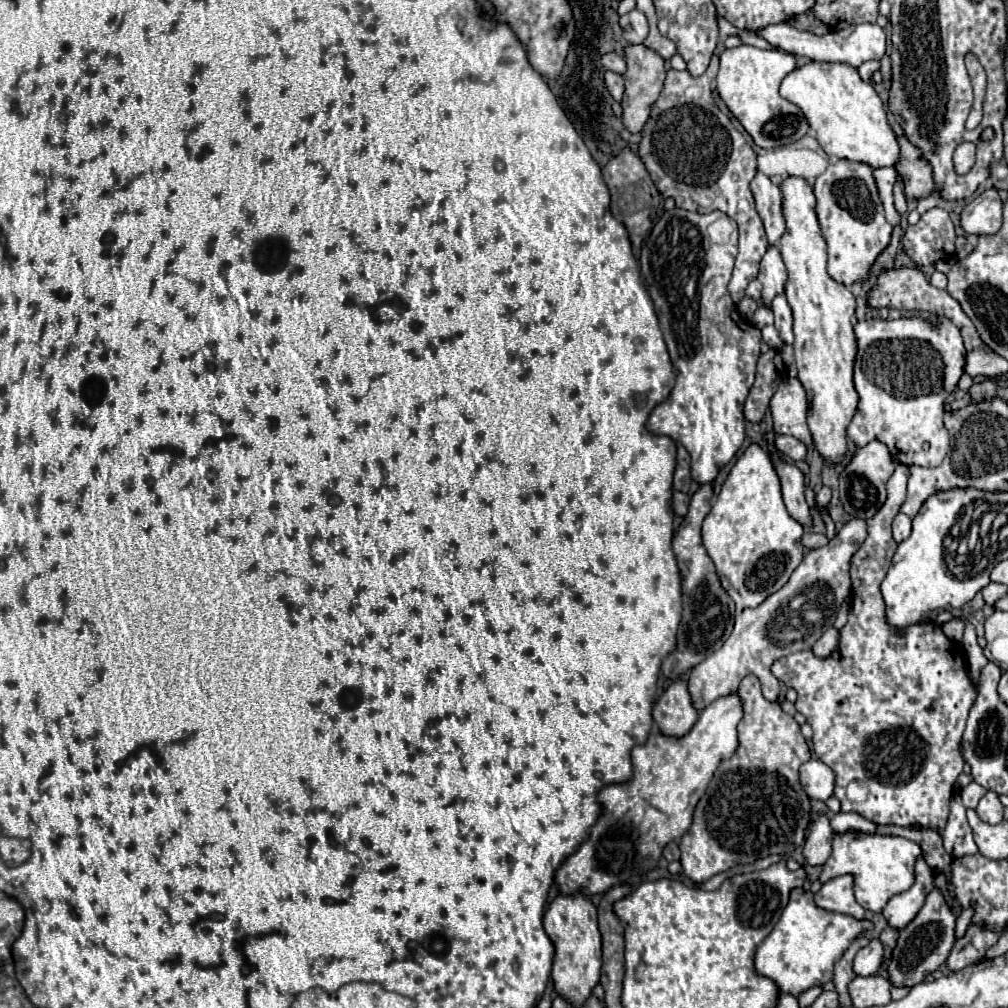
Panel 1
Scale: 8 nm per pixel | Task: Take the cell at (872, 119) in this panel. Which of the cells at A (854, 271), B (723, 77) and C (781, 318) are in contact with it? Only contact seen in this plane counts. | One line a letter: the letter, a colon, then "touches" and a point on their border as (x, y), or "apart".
A: touches (853, 161)
B: touches (791, 101)
C: apart

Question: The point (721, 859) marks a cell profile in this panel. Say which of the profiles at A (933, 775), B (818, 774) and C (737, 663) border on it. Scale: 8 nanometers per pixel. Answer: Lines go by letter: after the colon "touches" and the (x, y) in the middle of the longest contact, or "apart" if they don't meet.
A: touches (811, 748)
B: touches (800, 780)
C: touches (760, 685)

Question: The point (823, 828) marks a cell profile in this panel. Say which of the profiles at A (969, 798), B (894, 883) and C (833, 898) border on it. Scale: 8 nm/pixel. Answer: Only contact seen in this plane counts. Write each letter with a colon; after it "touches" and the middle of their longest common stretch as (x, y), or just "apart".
A: apart
B: touches (831, 850)
C: apart

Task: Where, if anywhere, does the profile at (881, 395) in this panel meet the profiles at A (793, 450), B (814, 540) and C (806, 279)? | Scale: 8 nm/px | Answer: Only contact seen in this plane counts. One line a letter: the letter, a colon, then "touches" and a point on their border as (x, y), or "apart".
A: apart
B: apart
C: touches (853, 378)

